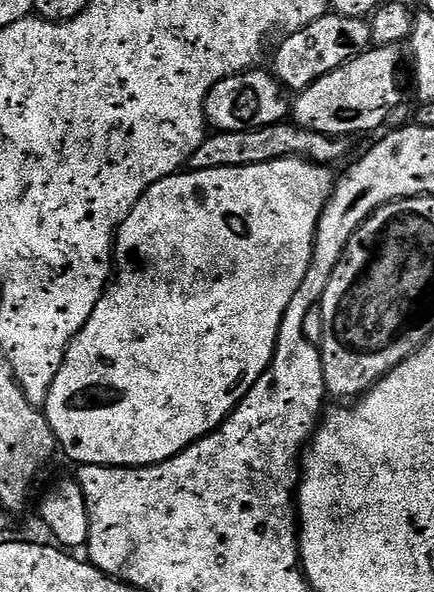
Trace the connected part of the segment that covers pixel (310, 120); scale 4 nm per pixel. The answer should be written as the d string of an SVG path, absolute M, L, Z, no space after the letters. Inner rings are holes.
M372 46L370 51L353 57L353 61L345 61L345 65L333 69L333 73L325 73L325 77L294 96L289 107L290 118L301 129L336 137L377 130L403 99L399 92L399 66L403 59L399 53L399 47Z

